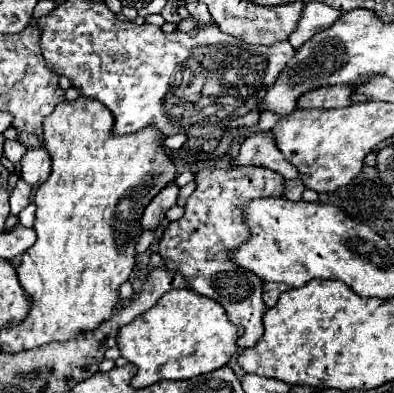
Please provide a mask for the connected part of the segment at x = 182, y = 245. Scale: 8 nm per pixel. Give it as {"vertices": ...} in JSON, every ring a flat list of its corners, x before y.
{"vertices":[[208,167,196,173,196,181,198,187,186,201,184,217,166,227,158,253,168,269,184,273,192,291,218,301,226,309,228,319,244,329,236,345,246,349,256,345,264,333,262,315,266,307,262,301,262,281,254,273,234,267,232,261,228,261,228,249,236,249,250,237,242,219,242,207,256,197,280,197,284,177,264,167]]}

